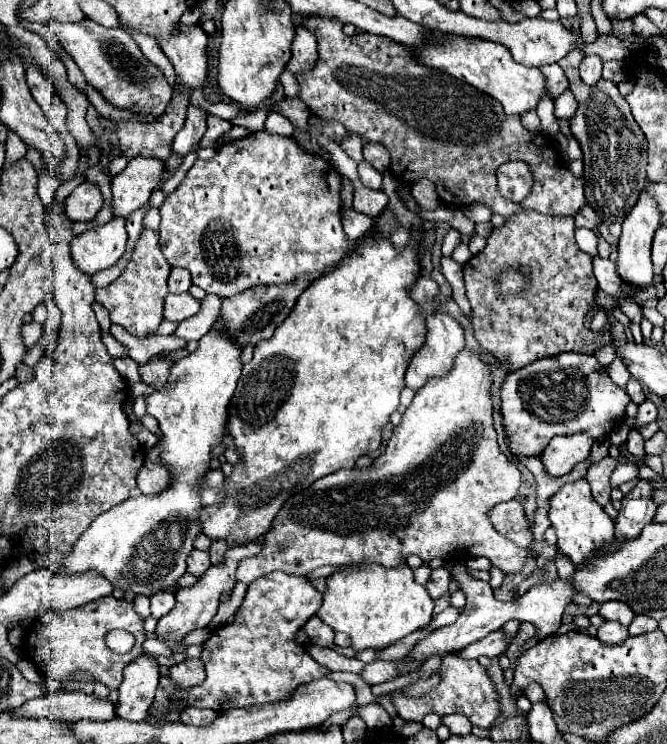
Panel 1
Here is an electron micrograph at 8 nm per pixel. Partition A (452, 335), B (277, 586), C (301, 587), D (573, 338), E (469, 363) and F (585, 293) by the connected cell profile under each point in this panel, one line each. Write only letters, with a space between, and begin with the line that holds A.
A
B C
D F
E

